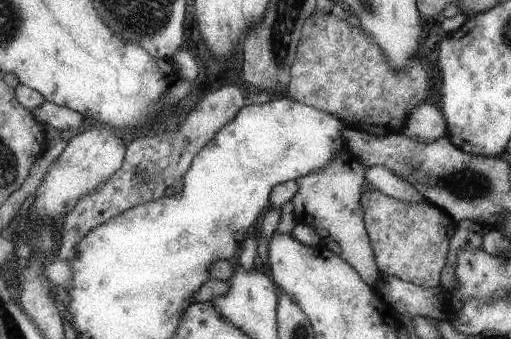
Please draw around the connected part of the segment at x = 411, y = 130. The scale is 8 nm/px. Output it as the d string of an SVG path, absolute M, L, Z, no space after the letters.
M423 101L410 111L401 131L397 131L397 134L406 135L409 139L429 142L445 136L445 131L447 131L447 125L441 110Z

